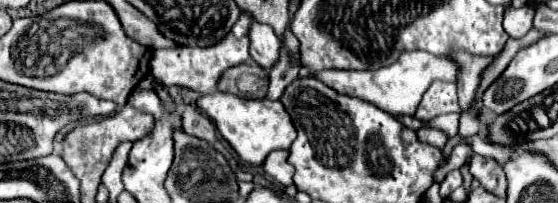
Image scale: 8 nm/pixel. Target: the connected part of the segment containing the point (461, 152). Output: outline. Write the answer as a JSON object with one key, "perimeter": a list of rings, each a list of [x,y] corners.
{"perimeter":[[[465,142],[459,144],[459,146],[451,152],[451,156],[445,160],[445,164],[435,172],[435,182],[441,182],[447,172],[451,172],[451,170],[455,170],[455,168],[461,168],[471,154],[473,154],[473,152],[471,152],[471,146],[469,146],[469,144],[465,144]]]}

